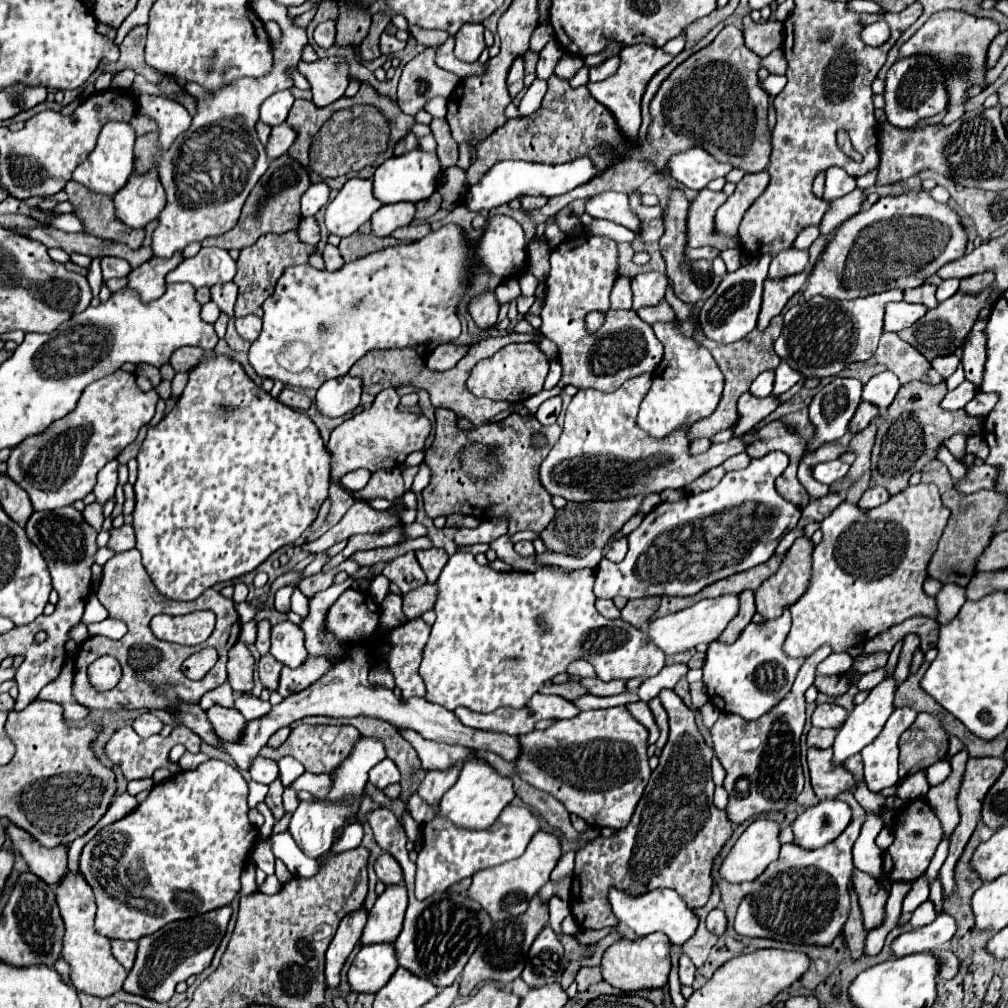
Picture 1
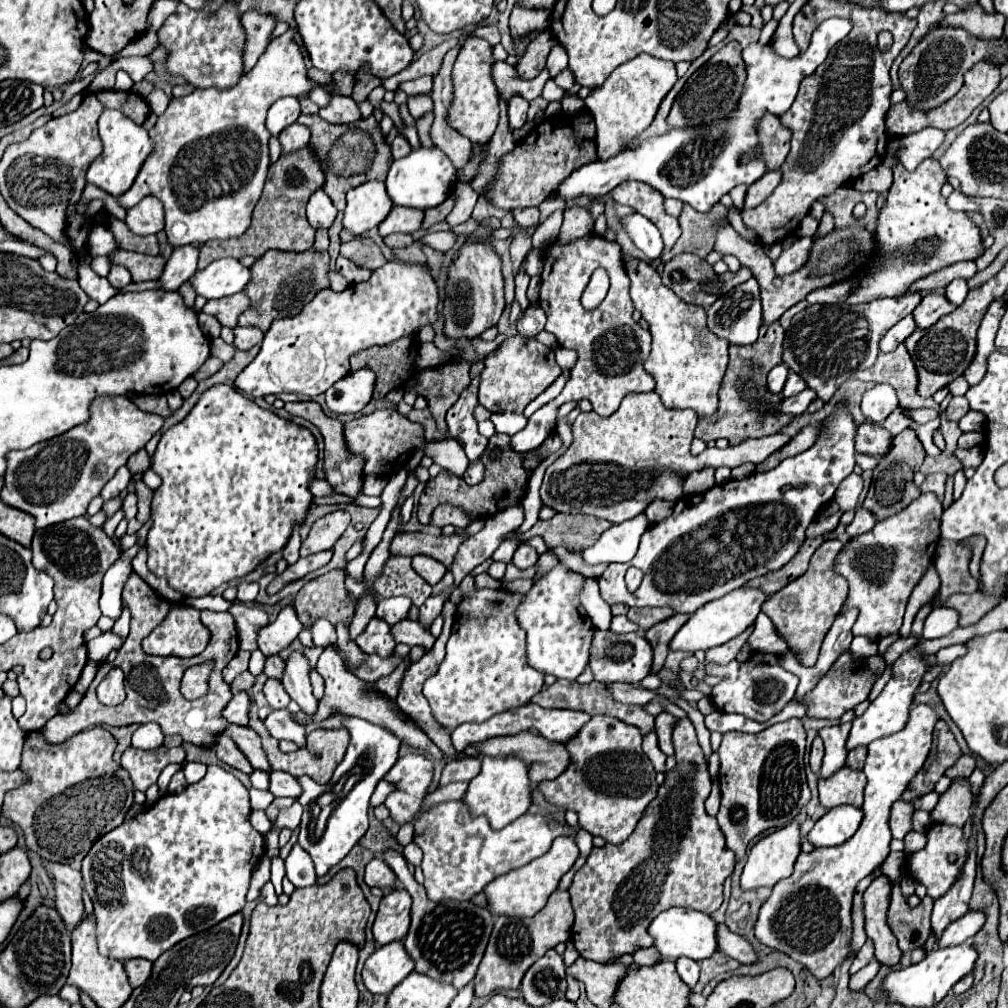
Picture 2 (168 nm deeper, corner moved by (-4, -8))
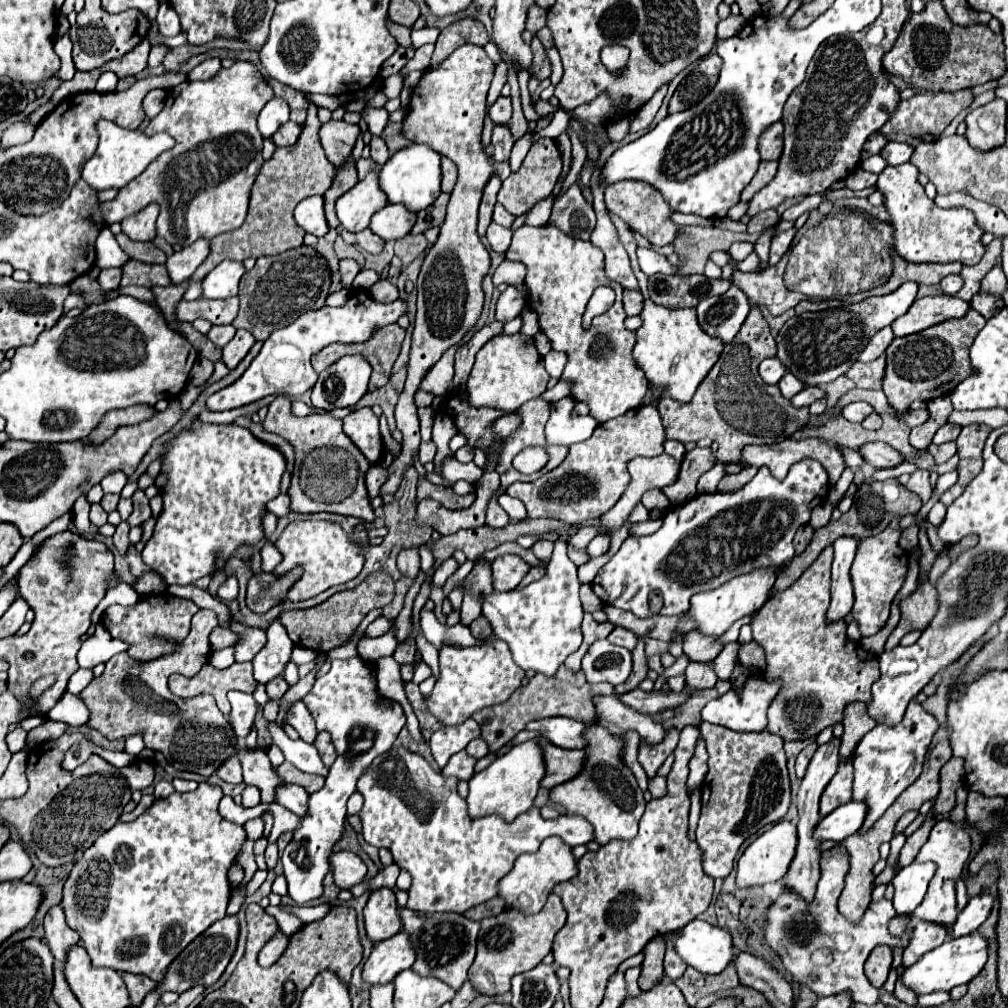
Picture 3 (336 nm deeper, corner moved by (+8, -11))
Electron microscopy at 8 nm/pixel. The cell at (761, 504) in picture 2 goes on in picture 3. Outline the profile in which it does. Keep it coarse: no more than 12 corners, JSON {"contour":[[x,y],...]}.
{"contour":[[812,458],[778,480],[672,506],[592,580],[614,608],[664,616],[794,558],[826,500]]}

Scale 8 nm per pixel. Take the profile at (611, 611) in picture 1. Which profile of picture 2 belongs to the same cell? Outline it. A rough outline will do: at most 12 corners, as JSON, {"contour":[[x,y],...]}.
{"contour":[[624,615],[612,617],[610,629],[614,633],[638,631]]}

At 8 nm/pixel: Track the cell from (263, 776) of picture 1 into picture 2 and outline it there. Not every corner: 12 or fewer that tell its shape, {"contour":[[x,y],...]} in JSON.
{"contour":[[270,773],[274,797],[298,799],[302,787],[290,773]]}

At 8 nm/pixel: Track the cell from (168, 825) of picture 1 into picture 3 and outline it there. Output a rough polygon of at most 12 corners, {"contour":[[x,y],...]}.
{"contour":[[174,792],[76,860],[94,966],[160,982],[226,916],[246,830]]}

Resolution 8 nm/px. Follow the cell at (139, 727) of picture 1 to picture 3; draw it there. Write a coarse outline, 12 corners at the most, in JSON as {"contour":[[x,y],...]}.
{"contour":[[136,734],[124,740],[124,752],[138,756],[146,746]]}

